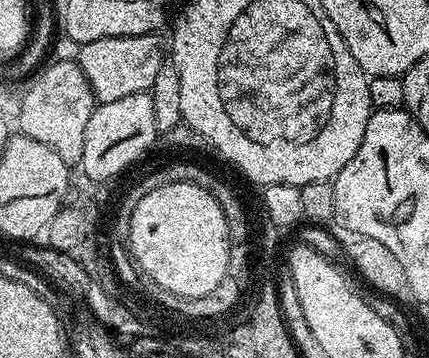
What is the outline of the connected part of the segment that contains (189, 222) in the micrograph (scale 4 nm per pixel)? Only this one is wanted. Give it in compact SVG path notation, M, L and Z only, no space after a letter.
M161 186L153 190L144 204L137 207L137 221L127 225L134 242L135 255L138 257L135 267L144 271L143 275L174 295L190 299L208 294L218 286L226 274L227 263L224 260L224 220L219 218L216 204L211 204L197 189Z

